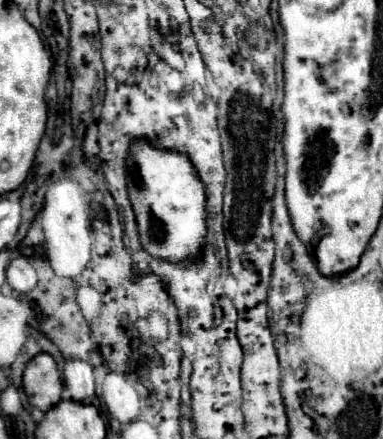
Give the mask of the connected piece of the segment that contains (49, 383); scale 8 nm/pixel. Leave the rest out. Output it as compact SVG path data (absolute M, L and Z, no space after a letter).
M39 353L27 363L23 373L23 389L29 403L41 411L49 411L61 399L61 373L49 353Z

